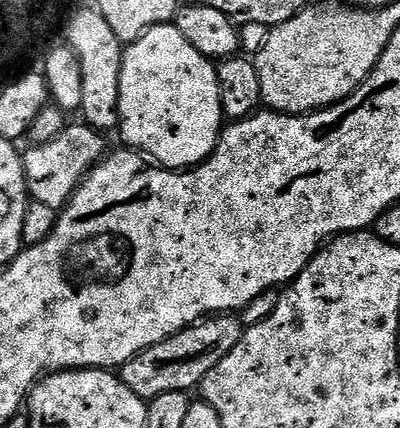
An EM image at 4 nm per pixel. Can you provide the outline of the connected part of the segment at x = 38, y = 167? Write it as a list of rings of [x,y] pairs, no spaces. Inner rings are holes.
[[[84,124],[66,125],[64,132],[55,136],[47,144],[30,145],[23,154],[25,164],[25,184],[29,188],[32,201],[42,202],[60,211],[69,203],[69,198],[81,187],[81,181],[93,167],[105,157],[106,135],[100,130],[92,130]]]

